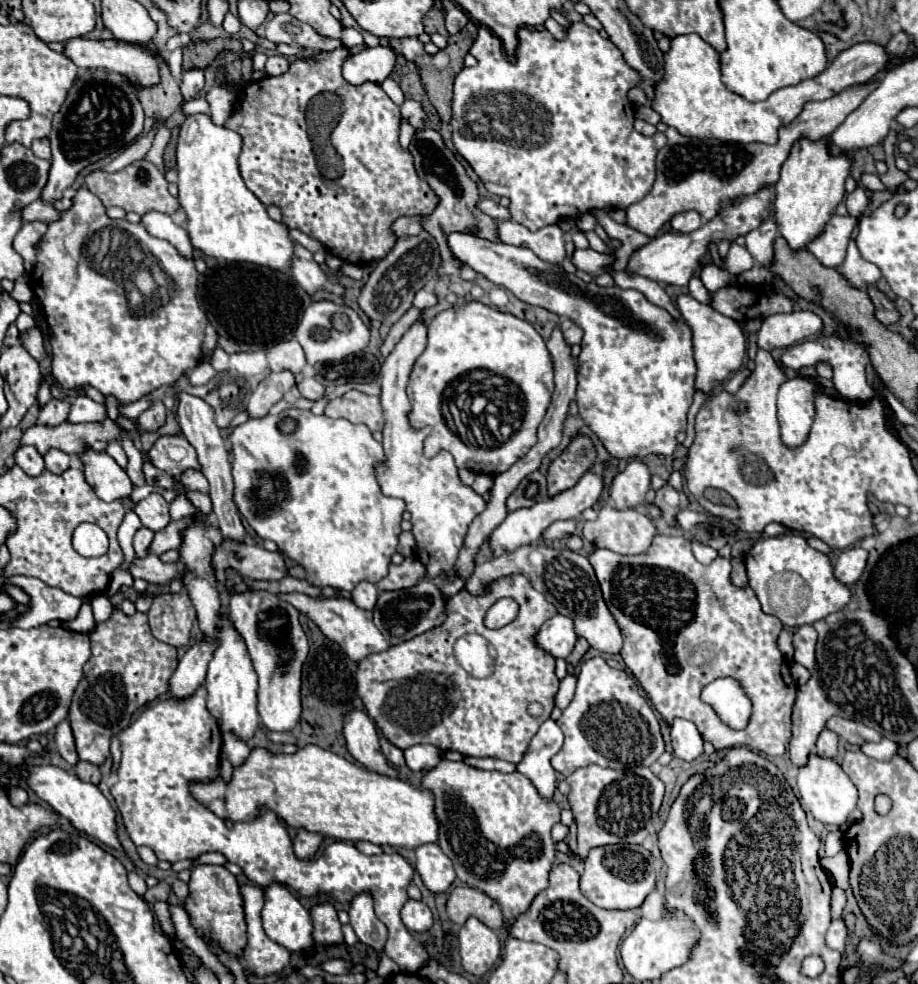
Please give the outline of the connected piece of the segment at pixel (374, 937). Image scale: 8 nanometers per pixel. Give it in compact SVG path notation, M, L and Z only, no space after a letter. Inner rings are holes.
M362 891L360 895L354 895L350 901L350 925L356 931L358 939L364 945L370 945L374 949L384 949L386 943L386 927L384 923L374 915L374 903L372 895Z

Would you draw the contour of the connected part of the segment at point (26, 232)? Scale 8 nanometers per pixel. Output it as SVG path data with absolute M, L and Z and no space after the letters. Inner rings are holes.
M44 221L24 223L14 237L14 251L24 259L24 267L30 273L36 265L36 251L40 251L40 241L44 239L48 225Z

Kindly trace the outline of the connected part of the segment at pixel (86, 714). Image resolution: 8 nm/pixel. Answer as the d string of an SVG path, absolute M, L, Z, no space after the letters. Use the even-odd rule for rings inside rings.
M114 607L112 617L90 631L92 657L84 663L84 677L70 705L70 727L78 757L102 765L110 755L110 739L128 727L132 715L168 691L168 679L178 665L176 647L158 641L148 627L146 613L124 615Z

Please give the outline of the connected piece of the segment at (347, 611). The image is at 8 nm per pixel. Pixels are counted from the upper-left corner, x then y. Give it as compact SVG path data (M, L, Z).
M278 593L280 599L284 599L286 603L292 603L292 607L296 607L300 613L304 613L306 617L310 617L320 631L324 631L324 635L328 639L332 639L336 645L340 645L340 649L354 661L360 663L364 657L372 655L372 653L380 653L386 651L390 645L388 641L382 637L382 633L376 629L376 625L372 623L372 613L358 609L350 599L342 599L342 597L310 597L310 595L298 595L298 593Z

